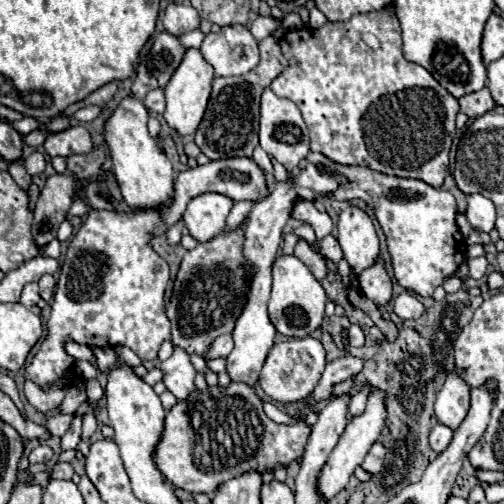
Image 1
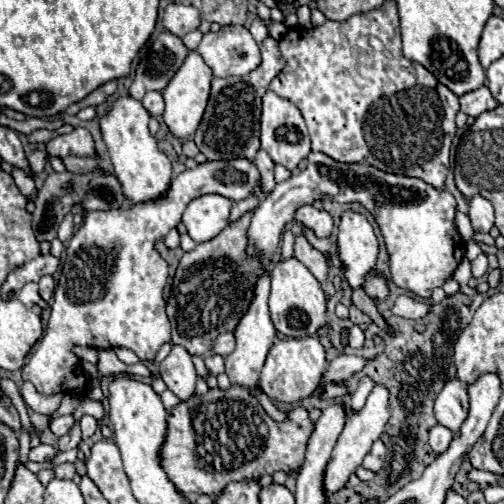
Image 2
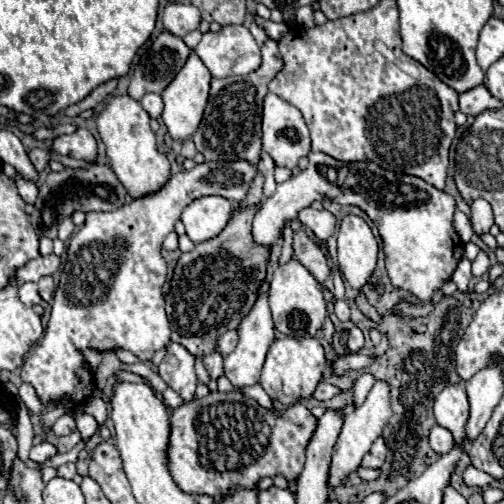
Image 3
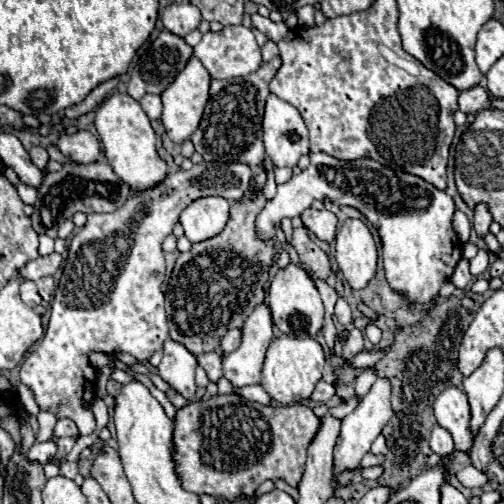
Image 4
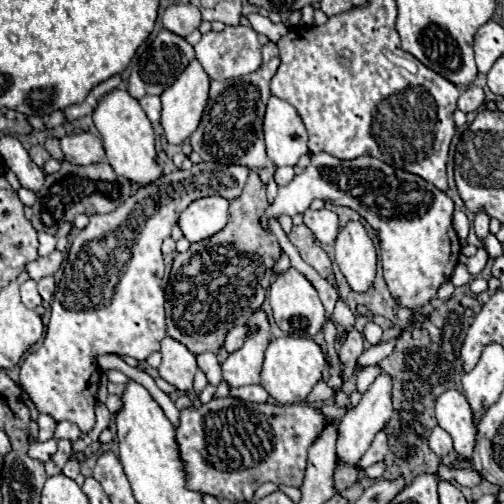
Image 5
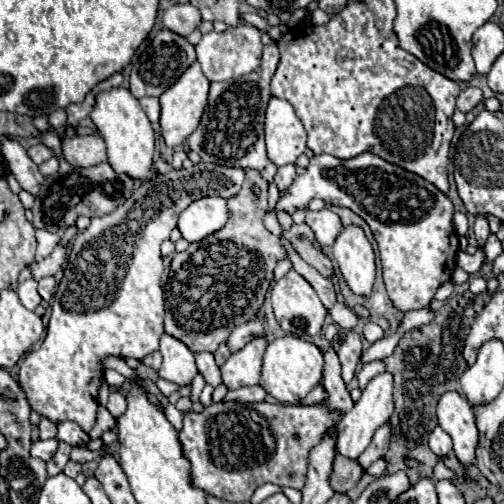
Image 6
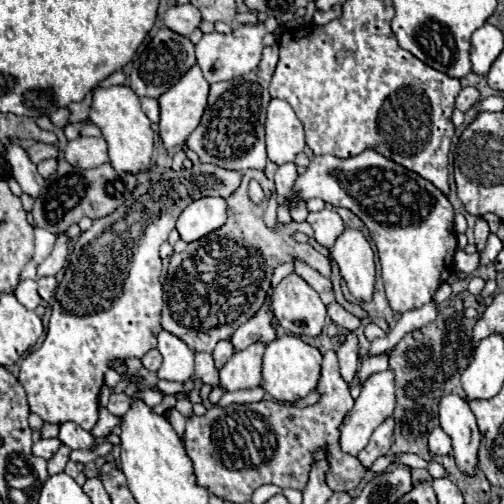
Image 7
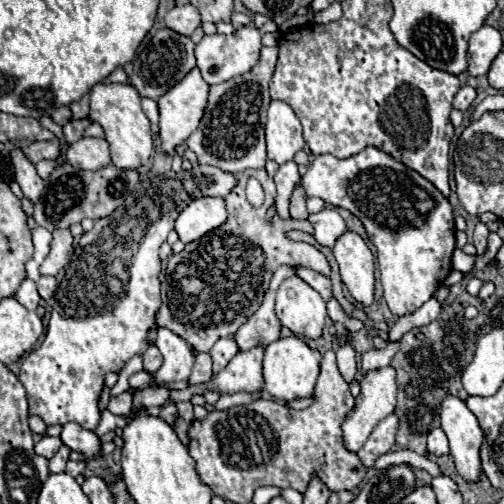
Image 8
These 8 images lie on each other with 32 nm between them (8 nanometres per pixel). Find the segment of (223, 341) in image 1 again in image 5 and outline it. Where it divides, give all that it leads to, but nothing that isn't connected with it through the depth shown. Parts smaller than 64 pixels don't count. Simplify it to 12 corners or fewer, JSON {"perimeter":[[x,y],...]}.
{"perimeter":[[236,326],[224,340],[228,352],[244,344],[248,326]]}

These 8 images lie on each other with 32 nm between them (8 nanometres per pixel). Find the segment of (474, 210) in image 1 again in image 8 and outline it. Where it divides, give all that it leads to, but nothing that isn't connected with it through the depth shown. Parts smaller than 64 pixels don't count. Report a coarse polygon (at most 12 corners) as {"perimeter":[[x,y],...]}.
{"perimeter":[[482,222],[474,230],[474,246],[478,256],[486,252],[488,228]]}

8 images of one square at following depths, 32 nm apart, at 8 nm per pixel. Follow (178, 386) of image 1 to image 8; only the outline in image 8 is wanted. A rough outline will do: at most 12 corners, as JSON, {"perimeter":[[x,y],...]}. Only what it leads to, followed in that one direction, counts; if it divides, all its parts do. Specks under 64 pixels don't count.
{"perimeter":[[158,328],[164,356],[158,384],[188,380],[194,350],[172,330]]}

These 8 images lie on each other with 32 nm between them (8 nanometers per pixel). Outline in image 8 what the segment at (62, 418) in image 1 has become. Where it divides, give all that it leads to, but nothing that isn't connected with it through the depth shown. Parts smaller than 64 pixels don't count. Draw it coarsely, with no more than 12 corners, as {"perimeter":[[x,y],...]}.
{"perimeter":[[76,422],[64,424],[60,438],[88,458],[102,456],[102,442]]}

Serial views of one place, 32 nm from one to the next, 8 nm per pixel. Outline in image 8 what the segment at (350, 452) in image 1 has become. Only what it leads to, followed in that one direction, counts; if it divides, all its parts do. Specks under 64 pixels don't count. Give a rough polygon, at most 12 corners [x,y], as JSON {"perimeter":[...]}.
{"perimeter":[[370,370],[342,430],[358,452],[396,406],[396,370]]}

